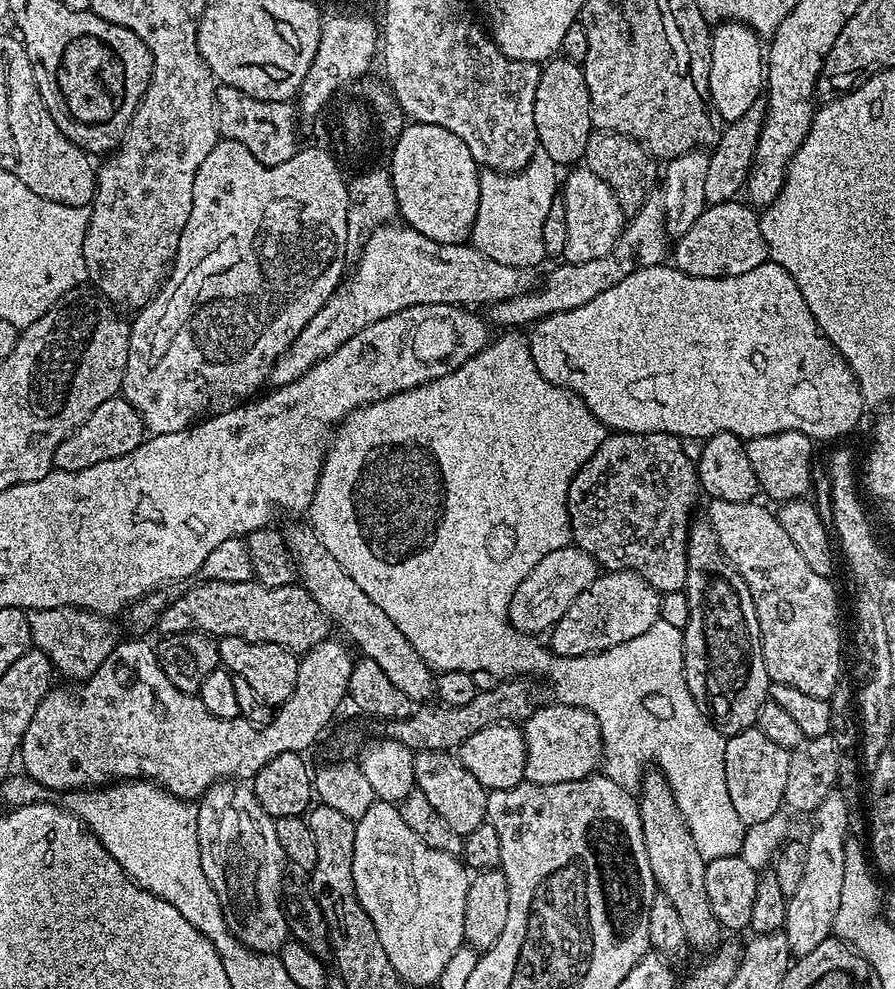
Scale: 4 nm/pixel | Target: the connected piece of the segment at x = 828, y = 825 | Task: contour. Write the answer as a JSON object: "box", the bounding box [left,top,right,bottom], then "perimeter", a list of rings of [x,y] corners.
{"box":[784,794,850,957],"perimeter":[[[840,794],[824,799],[814,813],[816,825],[806,837],[808,845],[804,857],[804,872],[798,890],[787,899],[784,933],[788,939],[788,948],[793,957],[810,954],[815,947],[833,935],[838,907],[840,905],[842,883],[844,881],[845,846],[850,839],[848,833],[848,804]]]}

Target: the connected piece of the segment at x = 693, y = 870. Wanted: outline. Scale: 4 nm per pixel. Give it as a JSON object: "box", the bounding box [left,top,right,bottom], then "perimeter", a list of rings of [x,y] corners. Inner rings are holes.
{"box":[637,771,722,954],"perimeter":[[[651,771],[641,780],[637,804],[642,818],[646,858],[650,858],[650,870],[654,870],[659,891],[666,898],[670,898],[670,903],[686,930],[689,945],[695,951],[697,948],[700,952],[706,952],[704,954],[711,953],[720,944],[718,942],[722,929],[718,918],[714,918],[714,910],[710,908],[710,898],[706,895],[708,866],[698,846],[694,846],[693,835],[690,834],[688,824],[678,810],[675,793],[670,783],[659,771]]]}

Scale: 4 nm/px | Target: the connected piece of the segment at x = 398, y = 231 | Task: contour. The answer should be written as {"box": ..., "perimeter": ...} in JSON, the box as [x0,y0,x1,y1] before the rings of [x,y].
{"box":[270,222,529,387],"perimeter":[[[389,222],[374,229],[359,249],[360,258],[356,271],[341,281],[339,288],[333,292],[324,305],[304,324],[291,339],[290,345],[276,357],[274,368],[270,372],[270,384],[273,387],[288,385],[296,381],[306,370],[320,360],[325,360],[330,354],[345,344],[358,330],[365,329],[390,314],[415,304],[458,304],[461,306],[476,306],[484,304],[491,306],[502,300],[509,300],[521,295],[522,290],[529,287],[528,272],[514,265],[503,265],[502,262],[489,260],[471,243],[439,244],[434,238],[426,238],[426,234],[418,234],[418,230],[408,227],[403,222]]]}

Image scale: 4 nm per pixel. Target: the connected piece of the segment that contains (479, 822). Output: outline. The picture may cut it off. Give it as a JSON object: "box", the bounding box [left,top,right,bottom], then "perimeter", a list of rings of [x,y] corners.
{"box":[415,750,488,837],"perimeter":[[[420,750],[415,753],[415,787],[426,796],[427,801],[443,817],[443,821],[458,835],[465,837],[478,830],[486,822],[488,815],[488,792],[460,765],[459,759],[448,752],[430,752]]]}

